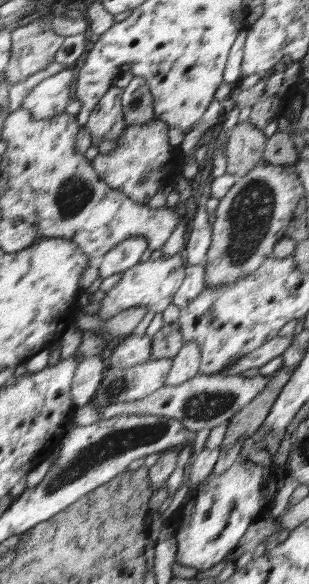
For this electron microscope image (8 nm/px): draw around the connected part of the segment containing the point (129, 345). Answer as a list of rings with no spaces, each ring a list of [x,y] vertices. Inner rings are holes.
[[[146,334],[126,337],[112,350],[107,359],[107,367],[111,369],[127,369],[135,367],[151,359],[153,340]]]

